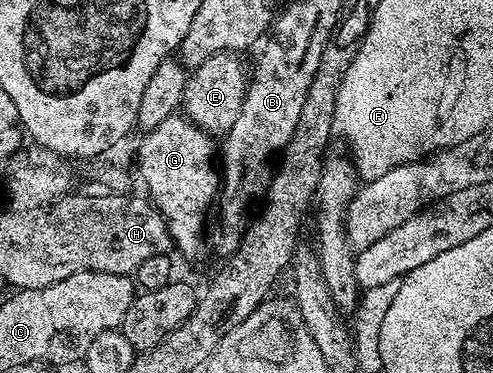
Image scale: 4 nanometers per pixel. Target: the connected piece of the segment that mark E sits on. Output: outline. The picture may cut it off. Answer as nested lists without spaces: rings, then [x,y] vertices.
[[[232,51],[216,53],[195,66],[188,76],[181,104],[183,114],[211,136],[220,137],[228,133],[238,119],[248,84],[248,75],[246,71],[244,73],[239,57]]]

